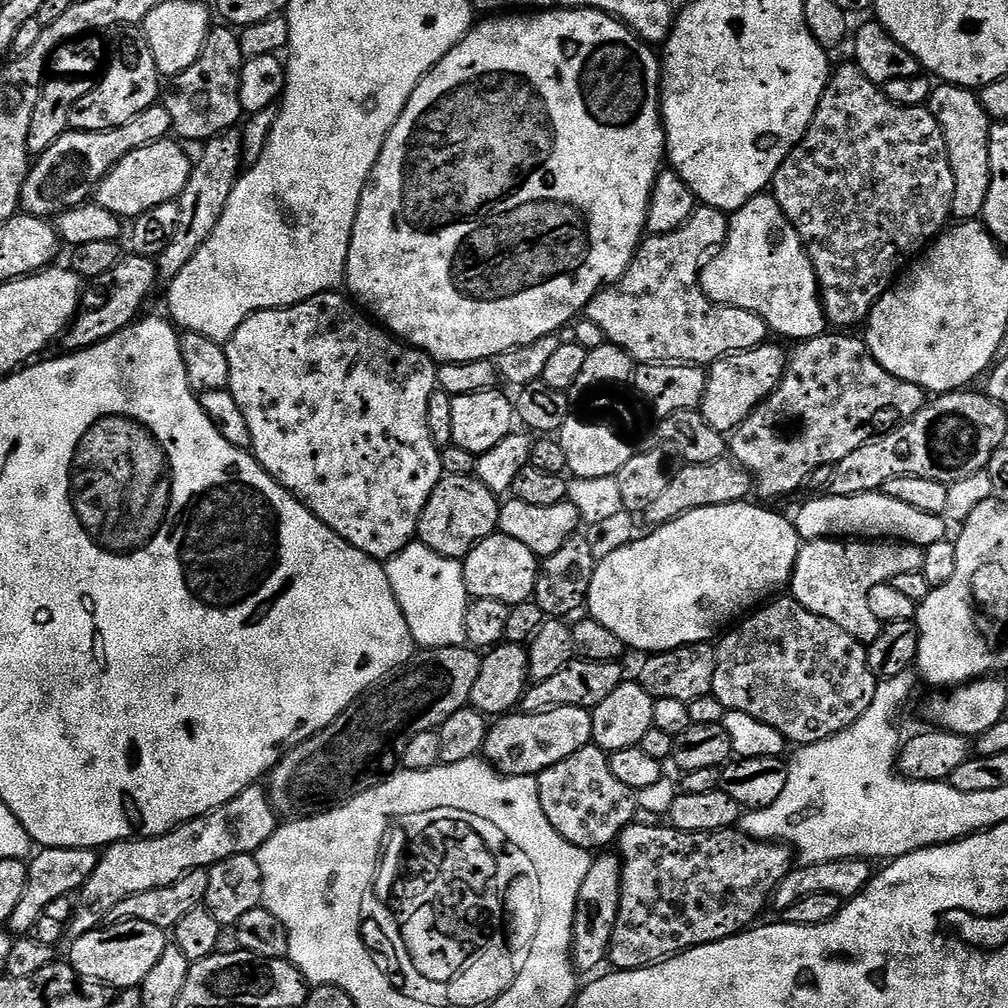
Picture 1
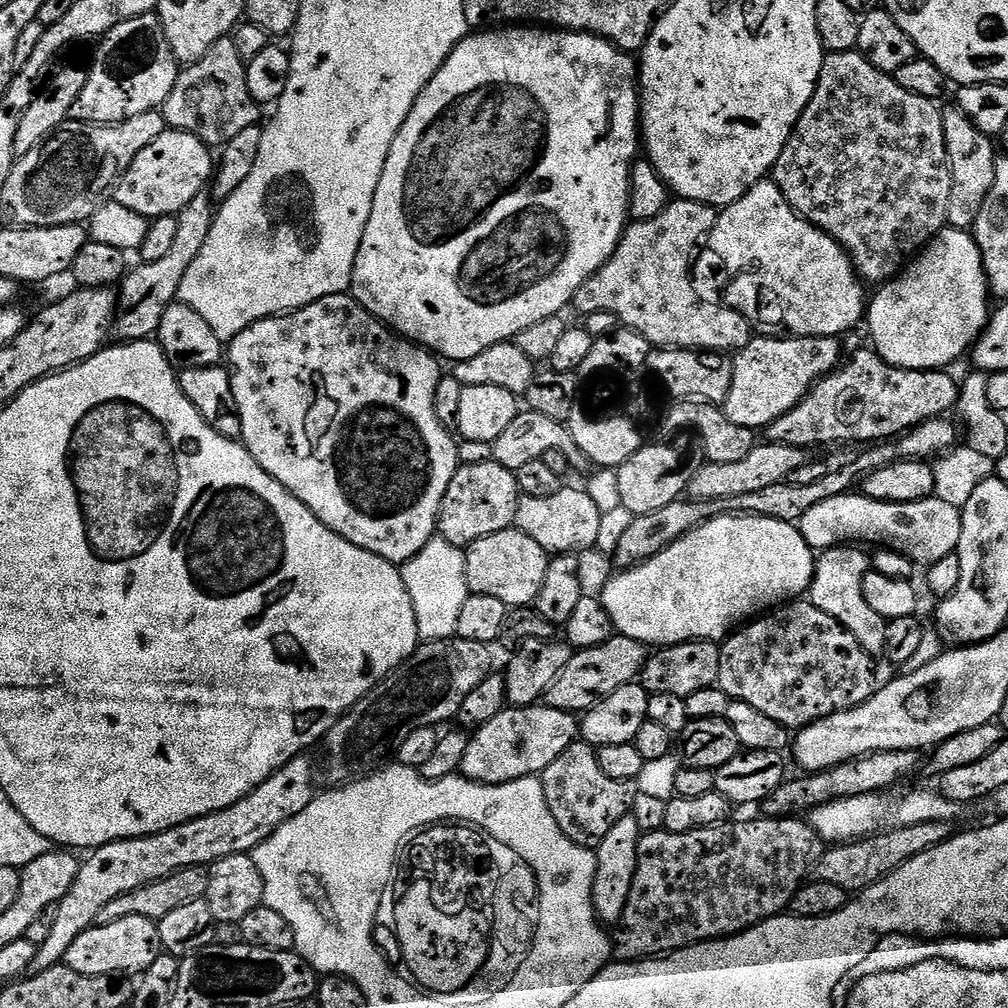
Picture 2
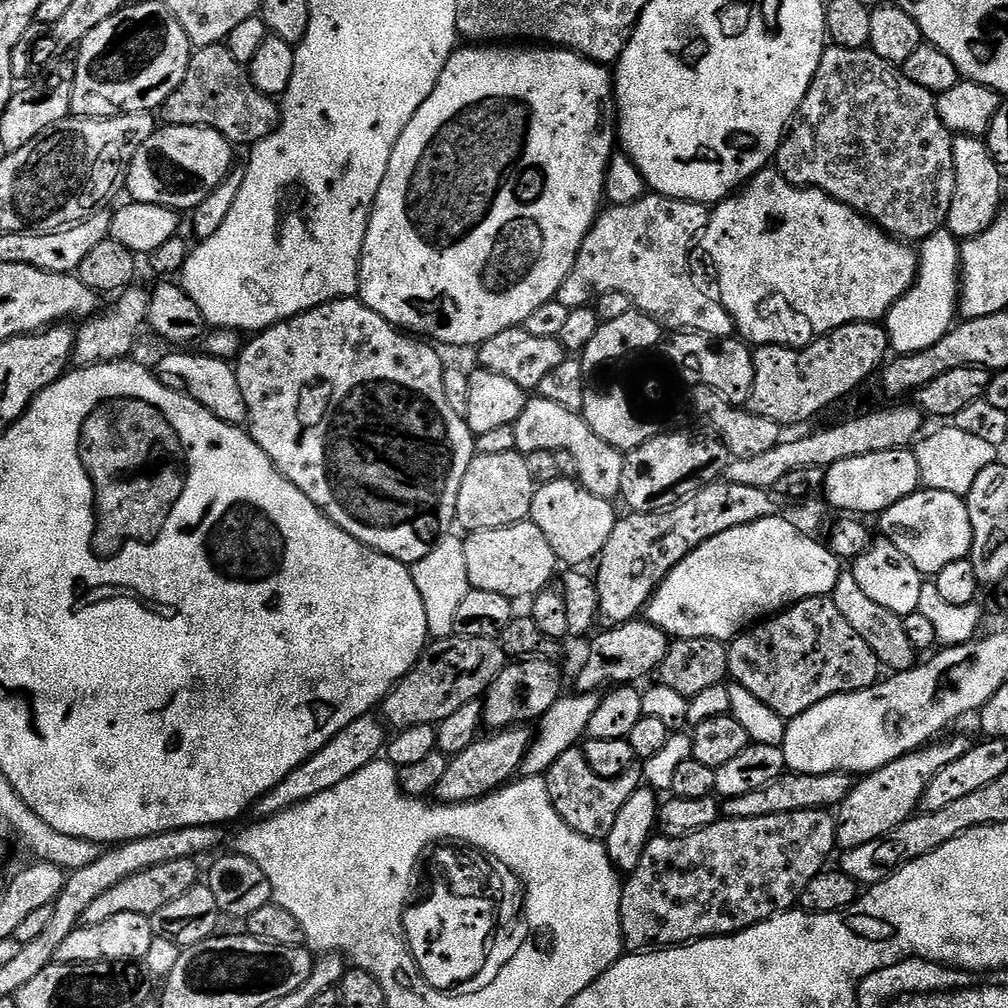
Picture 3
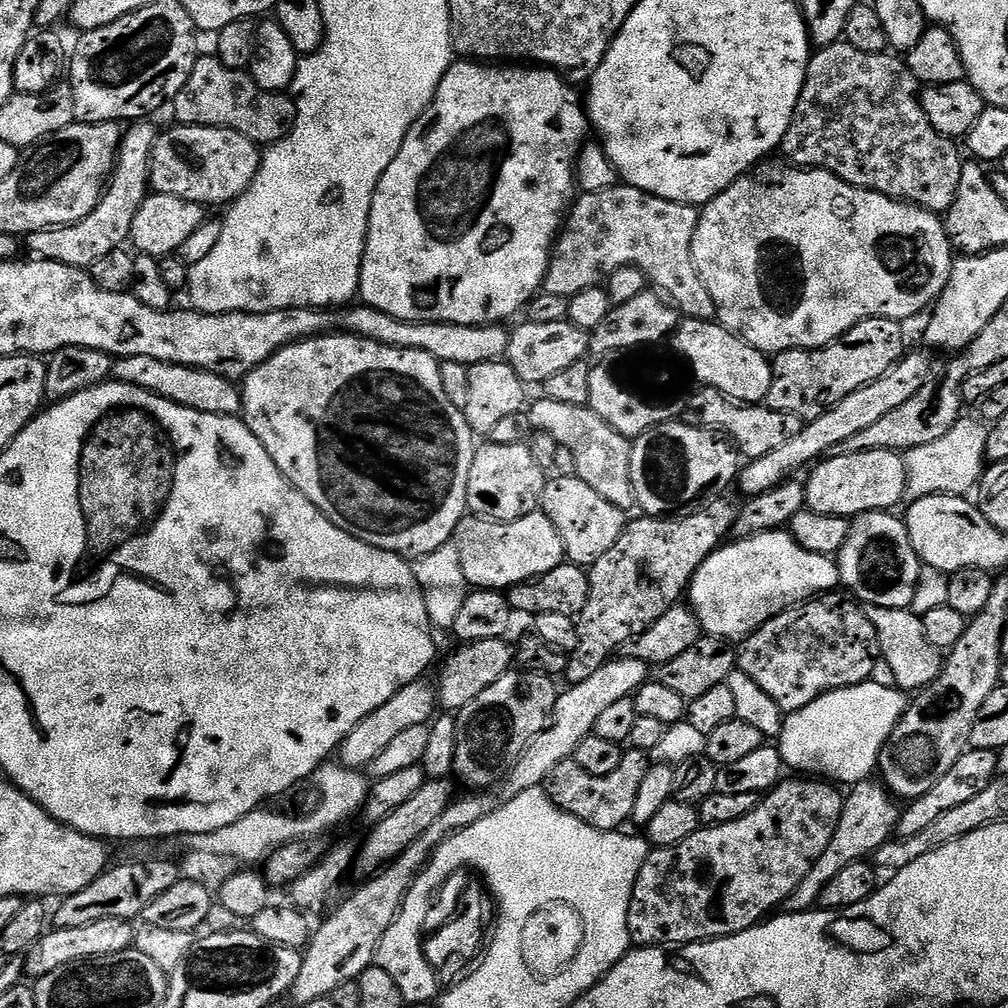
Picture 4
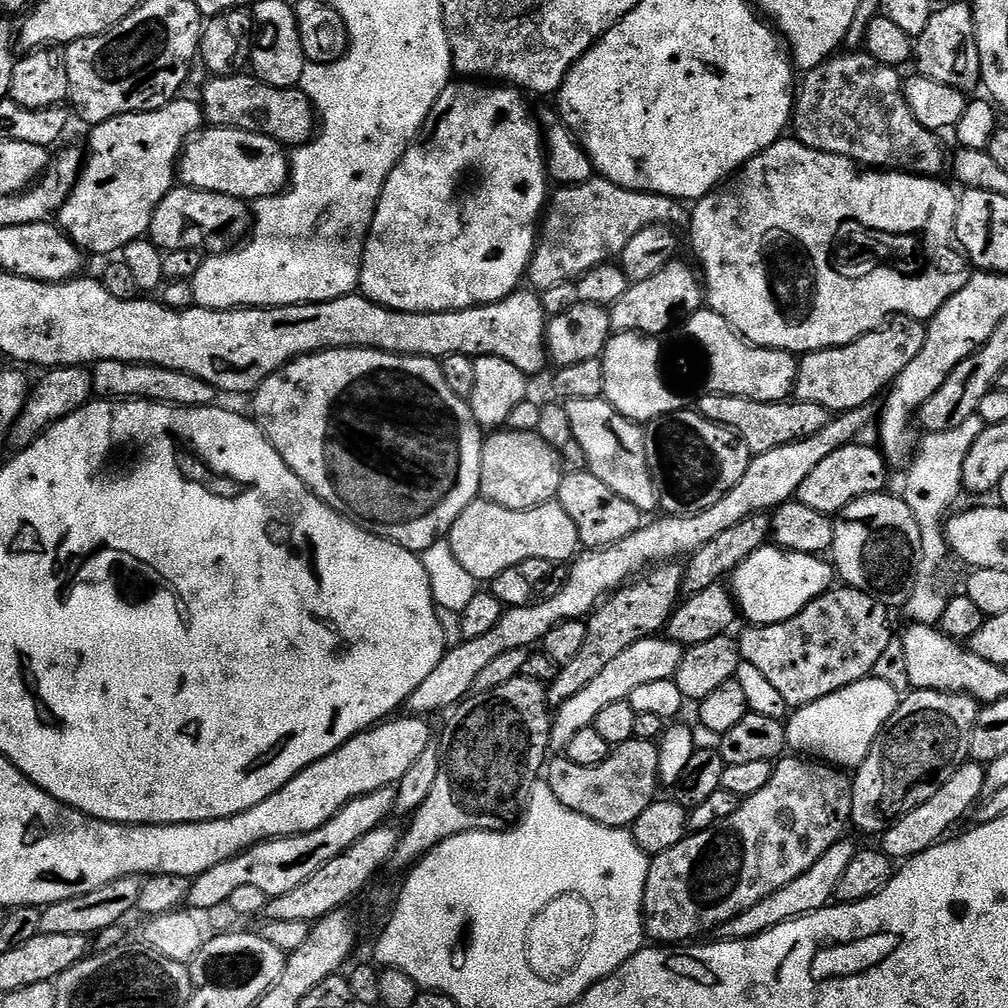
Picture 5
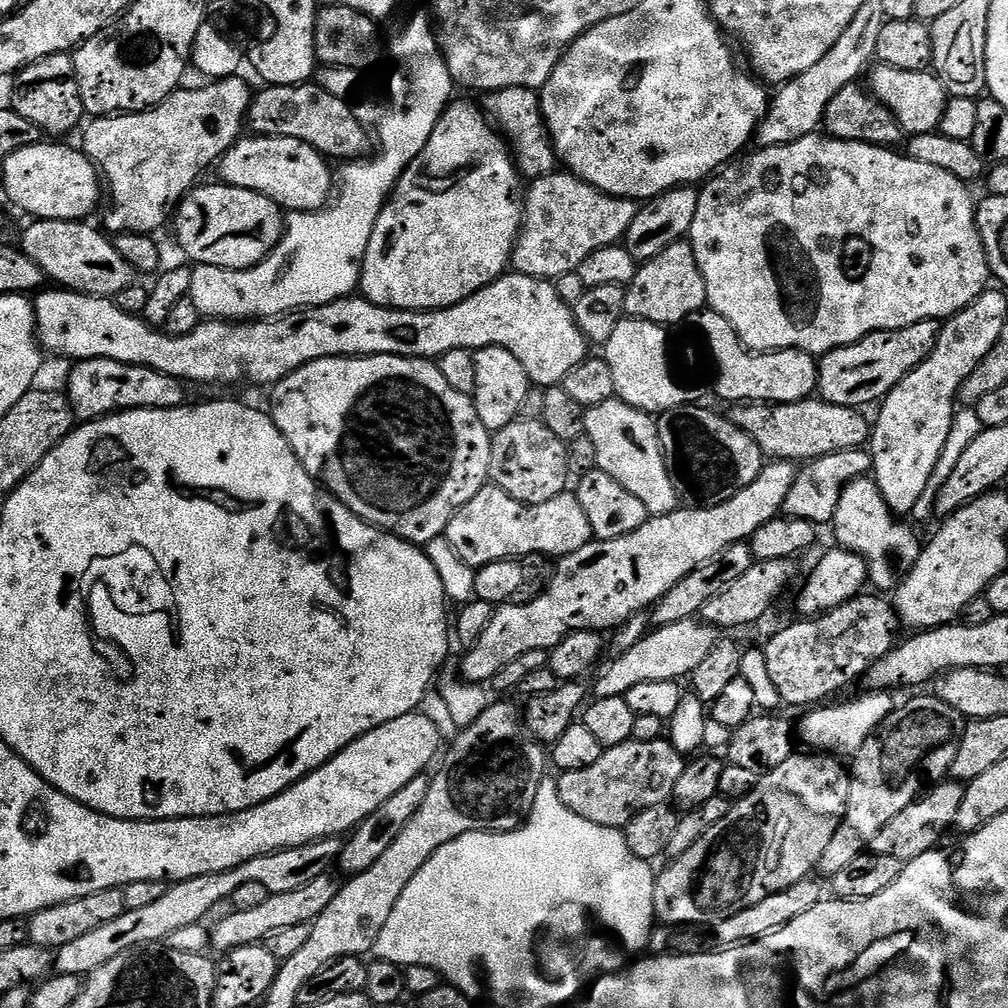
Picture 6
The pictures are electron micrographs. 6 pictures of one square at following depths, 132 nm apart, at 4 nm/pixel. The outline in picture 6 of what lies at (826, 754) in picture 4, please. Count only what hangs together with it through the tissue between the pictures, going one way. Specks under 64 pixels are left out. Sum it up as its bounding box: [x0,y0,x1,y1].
[798,692,894,758]

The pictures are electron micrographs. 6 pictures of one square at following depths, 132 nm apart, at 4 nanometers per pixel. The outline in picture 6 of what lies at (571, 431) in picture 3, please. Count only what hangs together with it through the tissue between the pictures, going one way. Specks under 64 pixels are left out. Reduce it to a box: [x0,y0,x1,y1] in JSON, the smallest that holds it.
[584,399,682,517]

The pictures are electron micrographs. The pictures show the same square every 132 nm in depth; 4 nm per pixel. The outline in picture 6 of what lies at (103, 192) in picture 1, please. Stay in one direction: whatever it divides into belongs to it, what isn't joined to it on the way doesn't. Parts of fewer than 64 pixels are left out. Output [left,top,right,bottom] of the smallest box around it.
[218,135,334,213]

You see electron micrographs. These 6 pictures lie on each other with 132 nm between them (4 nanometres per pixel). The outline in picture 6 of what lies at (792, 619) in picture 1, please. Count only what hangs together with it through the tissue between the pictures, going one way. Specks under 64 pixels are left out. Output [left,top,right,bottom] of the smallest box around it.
[762,594,902,709]

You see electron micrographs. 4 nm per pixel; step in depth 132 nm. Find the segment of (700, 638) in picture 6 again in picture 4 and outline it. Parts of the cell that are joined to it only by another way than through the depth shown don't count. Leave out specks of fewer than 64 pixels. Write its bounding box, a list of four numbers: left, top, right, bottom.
[290,654,650,1006]

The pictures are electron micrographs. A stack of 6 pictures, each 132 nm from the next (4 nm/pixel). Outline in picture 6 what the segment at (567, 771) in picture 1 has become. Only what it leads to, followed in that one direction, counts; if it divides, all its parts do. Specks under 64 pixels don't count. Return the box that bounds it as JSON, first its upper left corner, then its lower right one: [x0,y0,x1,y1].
[555,738,685,830]

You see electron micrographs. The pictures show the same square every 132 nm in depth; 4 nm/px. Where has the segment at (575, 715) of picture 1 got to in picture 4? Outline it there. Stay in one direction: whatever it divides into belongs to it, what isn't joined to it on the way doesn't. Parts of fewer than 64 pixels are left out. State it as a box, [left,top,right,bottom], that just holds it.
[354,779,457,874]

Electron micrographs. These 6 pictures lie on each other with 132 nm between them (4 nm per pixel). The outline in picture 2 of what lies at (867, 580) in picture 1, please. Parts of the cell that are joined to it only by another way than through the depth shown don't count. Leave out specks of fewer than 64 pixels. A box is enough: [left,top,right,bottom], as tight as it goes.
[810,546,888,658]

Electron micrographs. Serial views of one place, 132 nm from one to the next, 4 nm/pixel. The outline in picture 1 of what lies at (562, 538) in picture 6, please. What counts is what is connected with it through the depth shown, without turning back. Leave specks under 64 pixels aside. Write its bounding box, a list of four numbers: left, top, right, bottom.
[462,534,541,606]

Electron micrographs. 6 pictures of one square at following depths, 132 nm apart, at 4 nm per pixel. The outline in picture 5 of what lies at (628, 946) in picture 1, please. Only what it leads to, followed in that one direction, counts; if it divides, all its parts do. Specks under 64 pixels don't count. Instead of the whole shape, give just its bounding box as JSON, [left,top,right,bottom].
[644,754,852,946]

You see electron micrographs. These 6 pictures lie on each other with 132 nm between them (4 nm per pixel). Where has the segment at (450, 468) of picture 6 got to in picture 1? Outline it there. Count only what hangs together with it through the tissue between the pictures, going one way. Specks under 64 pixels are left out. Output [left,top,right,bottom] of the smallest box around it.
[224,290,445,562]

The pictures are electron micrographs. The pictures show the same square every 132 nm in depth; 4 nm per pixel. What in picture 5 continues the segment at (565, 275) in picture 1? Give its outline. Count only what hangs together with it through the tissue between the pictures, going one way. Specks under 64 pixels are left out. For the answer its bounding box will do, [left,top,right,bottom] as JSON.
[359,82,550,312]

